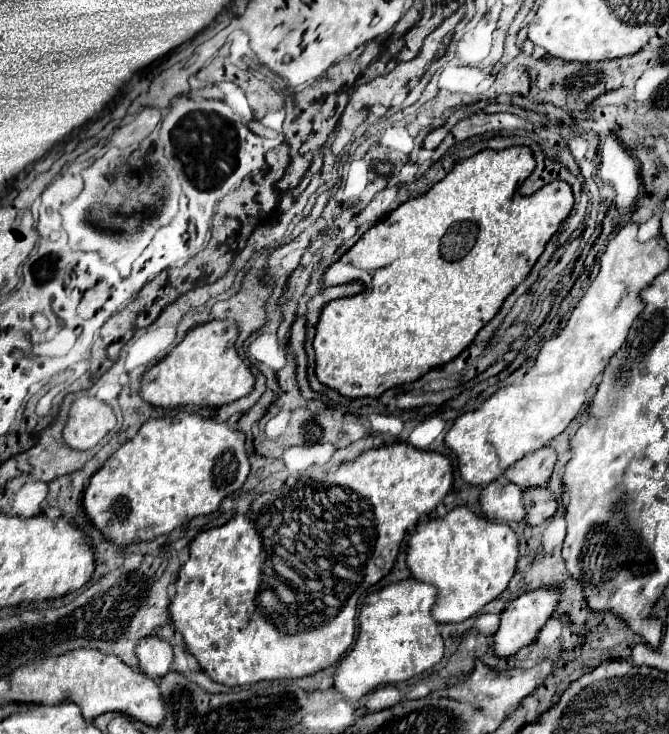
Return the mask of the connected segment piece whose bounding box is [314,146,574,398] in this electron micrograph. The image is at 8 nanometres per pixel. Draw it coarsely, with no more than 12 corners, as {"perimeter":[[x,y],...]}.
{"perimeter":[[482,150],[340,260],[316,378],[378,398],[454,360],[572,188]]}

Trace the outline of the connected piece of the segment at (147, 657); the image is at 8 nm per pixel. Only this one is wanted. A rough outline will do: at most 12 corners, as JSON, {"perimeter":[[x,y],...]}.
{"perimeter":[[158,636],[138,642],[140,670],[150,678],[170,672],[172,644]]}

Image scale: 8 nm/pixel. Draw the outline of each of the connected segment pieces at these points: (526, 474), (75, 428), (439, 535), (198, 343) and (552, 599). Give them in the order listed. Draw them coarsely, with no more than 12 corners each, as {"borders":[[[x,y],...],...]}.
{"borders":[[[546,446],[506,470],[520,488],[544,486],[554,470],[556,452]],[[90,396],[72,402],[62,440],[94,448],[112,428],[112,408]],[[468,506],[418,524],[412,576],[462,622],[514,576],[518,540]],[[236,326],[192,328],[142,376],[156,408],[218,408],[246,396],[254,374]],[[556,588],[512,600],[494,634],[502,658],[532,644],[558,606]]]}

